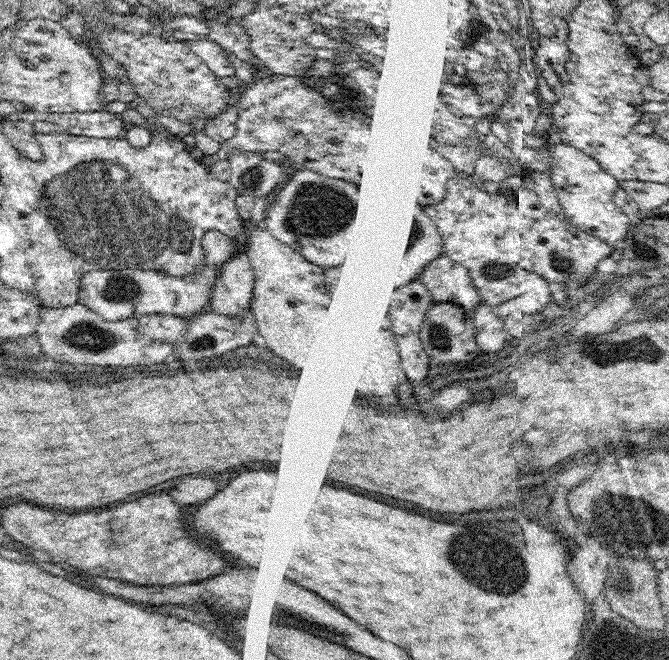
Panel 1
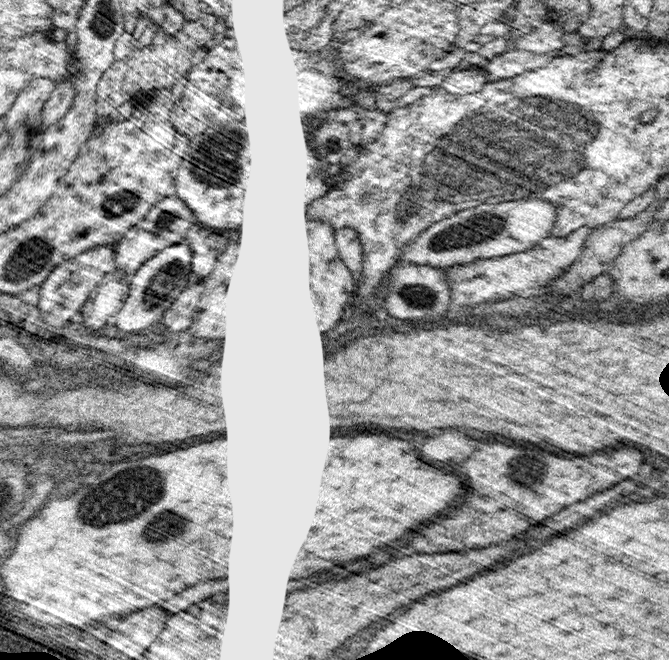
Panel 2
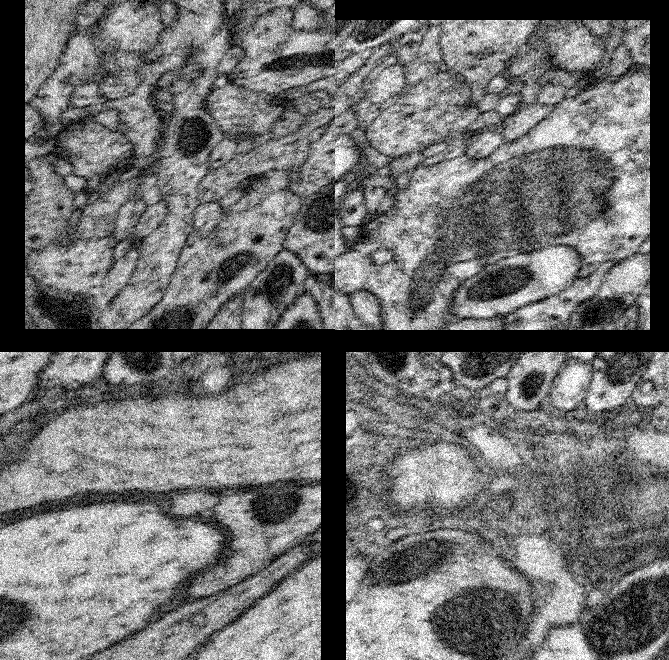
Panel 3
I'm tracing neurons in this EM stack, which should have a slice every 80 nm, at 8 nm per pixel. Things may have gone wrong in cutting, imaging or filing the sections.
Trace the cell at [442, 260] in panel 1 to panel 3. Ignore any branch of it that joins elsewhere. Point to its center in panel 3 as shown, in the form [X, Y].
[285, 277]

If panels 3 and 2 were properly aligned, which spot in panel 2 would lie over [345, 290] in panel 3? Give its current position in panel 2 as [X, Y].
[329, 226]

